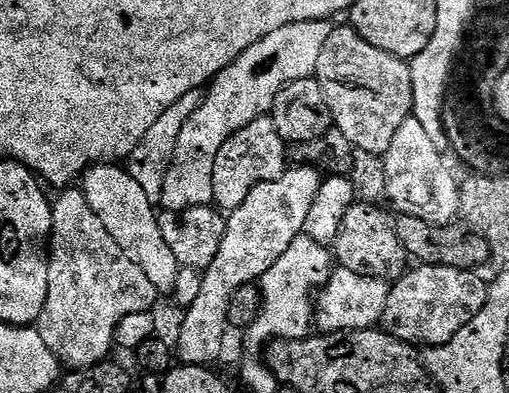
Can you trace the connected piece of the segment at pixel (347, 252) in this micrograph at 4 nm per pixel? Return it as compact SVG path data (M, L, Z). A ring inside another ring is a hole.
M354 202L347 210L343 223L339 225L339 238L331 246L332 255L340 267L360 276L370 276L376 280L396 282L405 275L411 264L409 252L403 246L397 232L394 217L388 216L377 204Z

